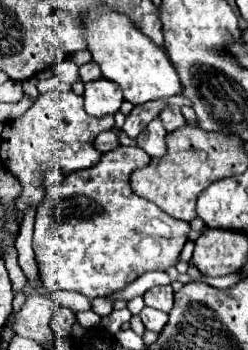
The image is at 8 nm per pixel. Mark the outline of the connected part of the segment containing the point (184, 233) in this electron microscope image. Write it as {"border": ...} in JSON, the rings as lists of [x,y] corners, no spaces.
{"border":[[[116,147],[102,153],[100,161],[82,171],[66,175],[58,185],[48,189],[46,201],[36,211],[34,223],[34,253],[38,259],[38,269],[42,283],[48,289],[66,289],[78,291],[90,299],[108,297],[148,271],[168,271],[180,261],[182,247],[188,241],[190,223],[180,221],[164,213],[158,205],[150,203],[144,197],[138,197],[130,189],[130,173],[140,169],[150,161],[148,153],[140,147]]]}

